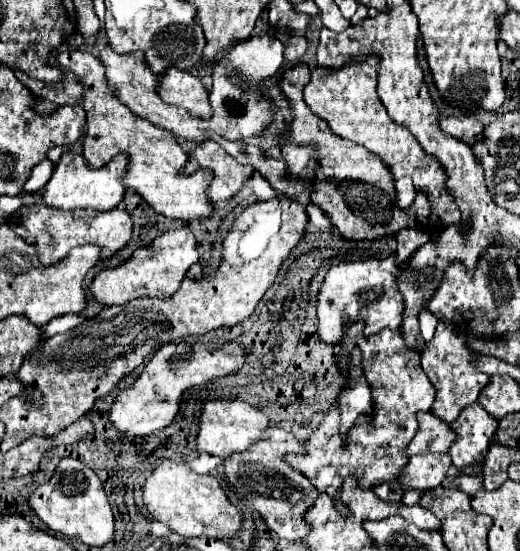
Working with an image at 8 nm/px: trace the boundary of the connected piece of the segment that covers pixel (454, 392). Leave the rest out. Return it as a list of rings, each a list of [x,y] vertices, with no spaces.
[[[446,322],[438,324],[432,342],[426,344],[422,352],[422,368],[436,388],[436,398],[430,412],[444,422],[454,422],[466,406],[478,400],[482,388],[488,384],[488,374],[482,374],[474,368],[472,352],[466,348],[466,338],[460,336],[460,332],[456,332],[454,326],[448,326]]]

